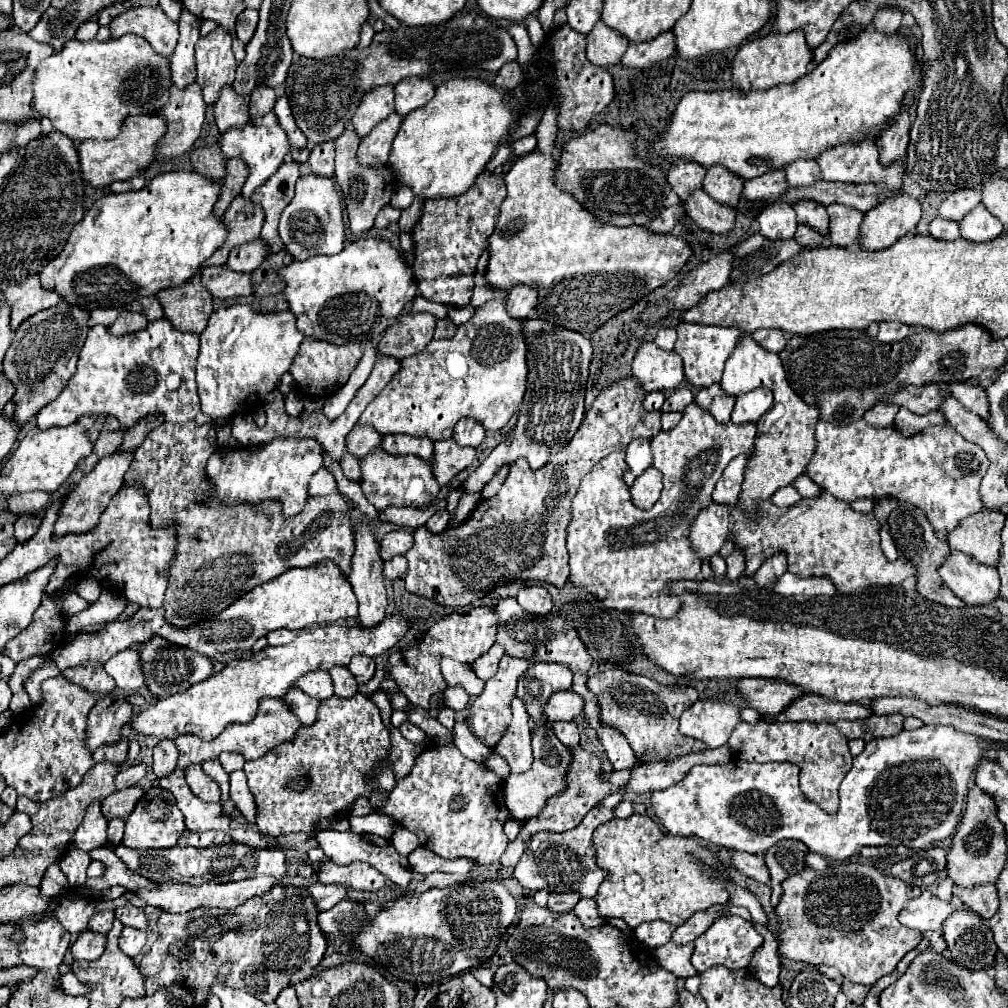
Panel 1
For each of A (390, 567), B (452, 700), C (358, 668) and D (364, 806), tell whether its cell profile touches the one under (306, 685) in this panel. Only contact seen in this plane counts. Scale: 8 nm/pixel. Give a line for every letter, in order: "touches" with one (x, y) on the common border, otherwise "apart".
A: apart
B: apart
C: apart
D: apart

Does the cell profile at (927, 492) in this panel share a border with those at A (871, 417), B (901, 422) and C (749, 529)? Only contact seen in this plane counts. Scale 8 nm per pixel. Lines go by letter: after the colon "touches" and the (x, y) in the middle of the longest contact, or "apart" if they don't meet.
A: touches (875, 427)
B: touches (918, 431)
C: touches (835, 496)

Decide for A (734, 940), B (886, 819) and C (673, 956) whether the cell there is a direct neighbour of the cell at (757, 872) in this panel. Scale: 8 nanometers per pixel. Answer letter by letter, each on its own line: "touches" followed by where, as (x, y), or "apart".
A: apart
B: touches (747, 852)
C: apart

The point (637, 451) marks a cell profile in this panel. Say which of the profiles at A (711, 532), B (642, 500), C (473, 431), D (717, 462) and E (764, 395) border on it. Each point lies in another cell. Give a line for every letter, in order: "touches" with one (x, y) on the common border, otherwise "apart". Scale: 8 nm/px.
A: apart
B: touches (639, 474)
C: apart
D: touches (626, 470)
E: apart

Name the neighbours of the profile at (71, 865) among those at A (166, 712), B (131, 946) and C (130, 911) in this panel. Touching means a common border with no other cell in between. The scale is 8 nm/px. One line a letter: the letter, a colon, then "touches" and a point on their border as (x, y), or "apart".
A: apart
B: apart
C: apart

